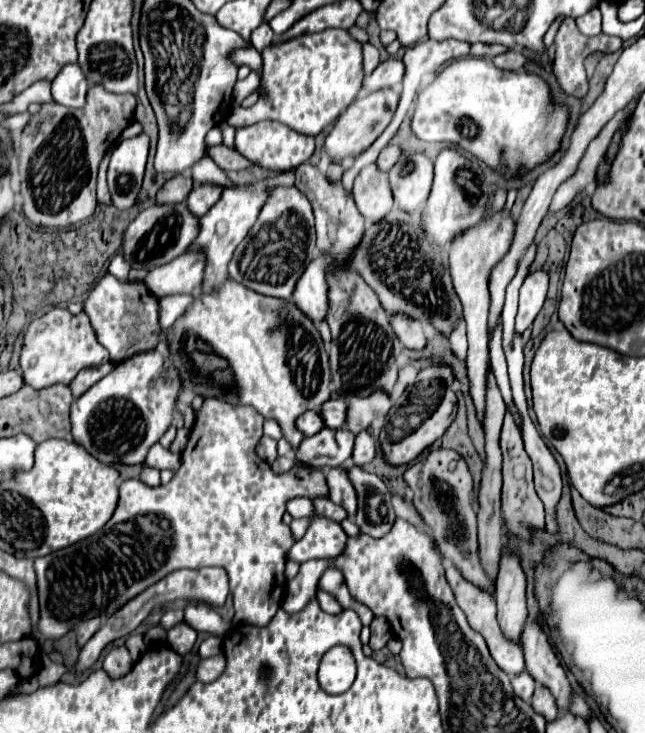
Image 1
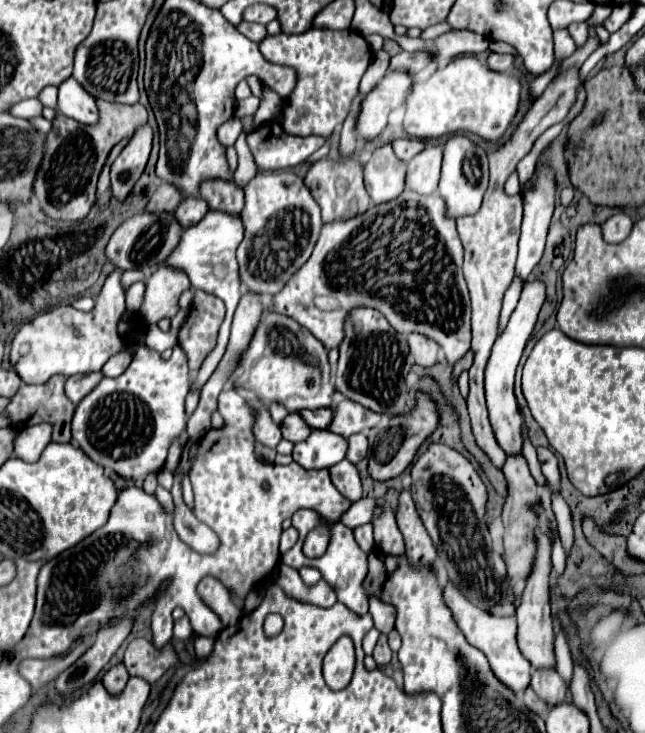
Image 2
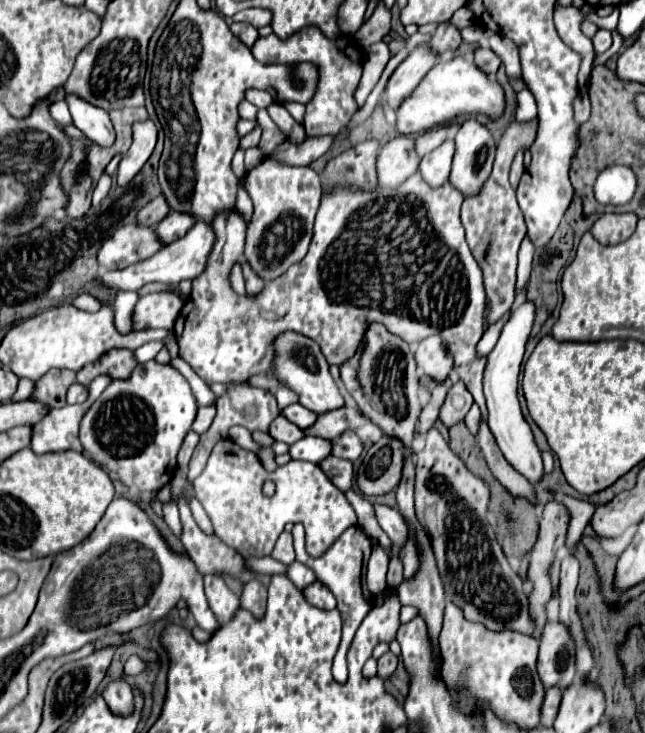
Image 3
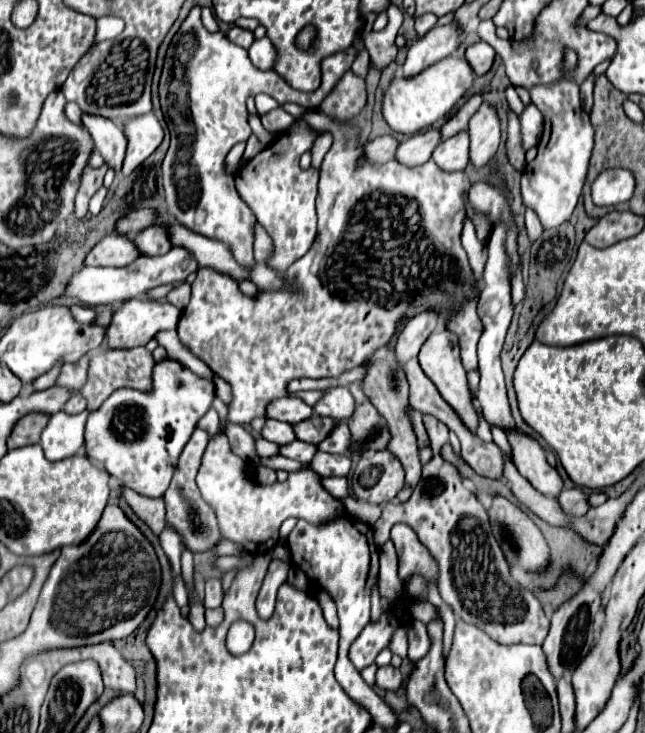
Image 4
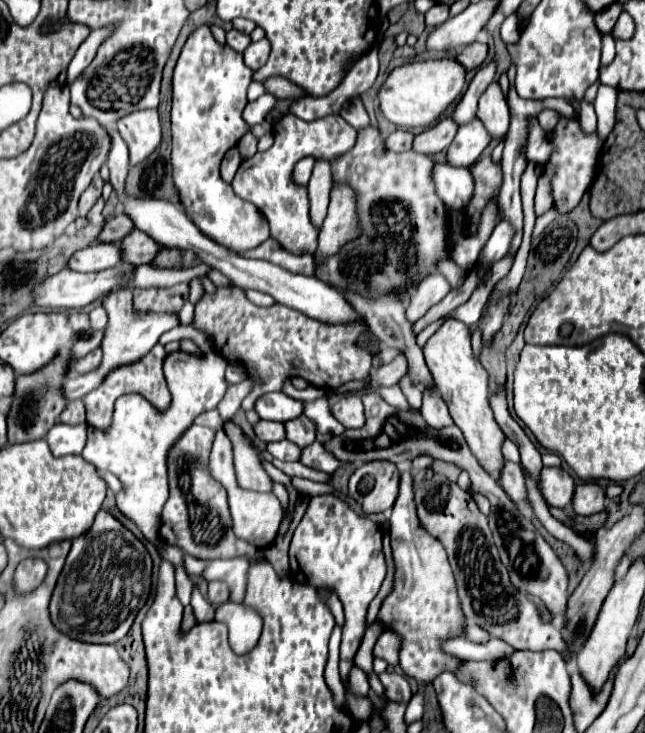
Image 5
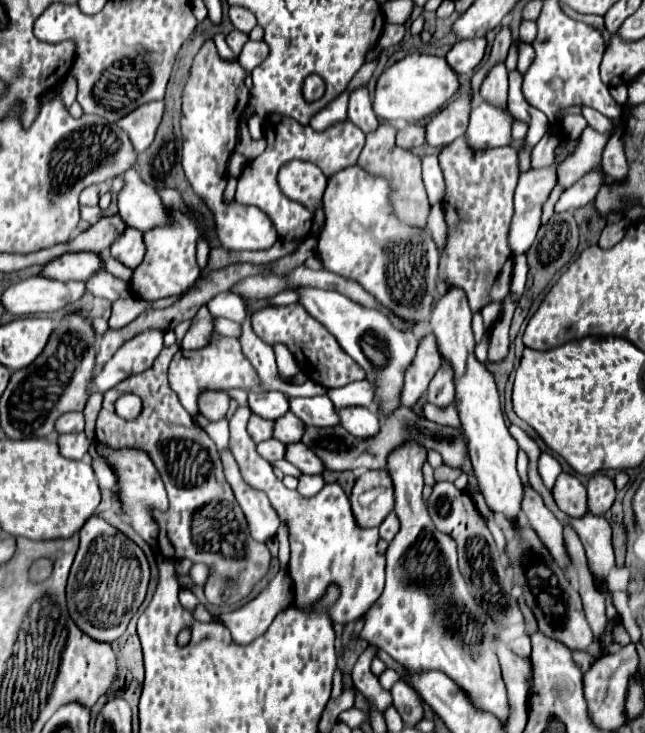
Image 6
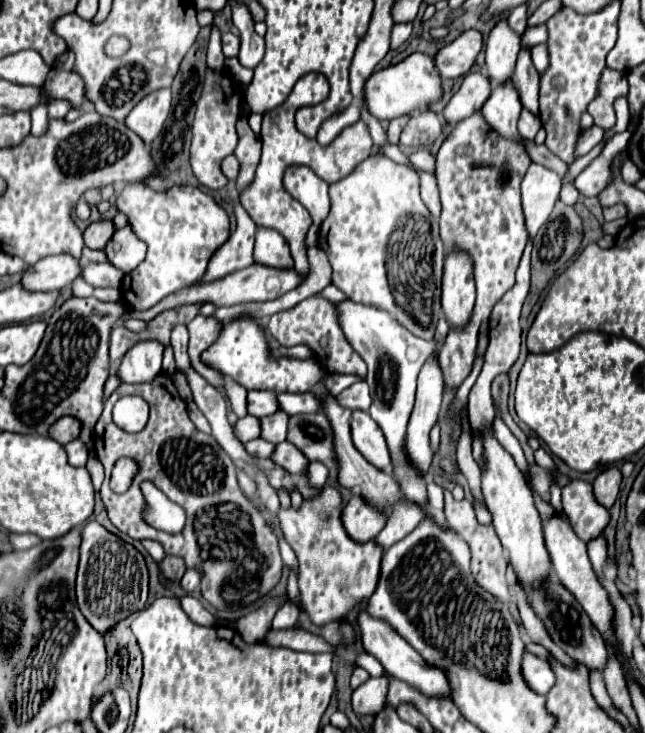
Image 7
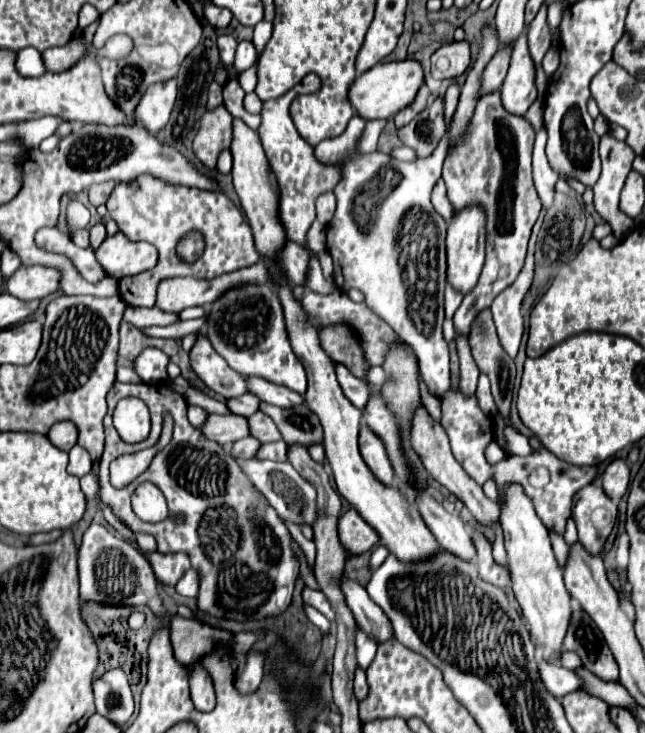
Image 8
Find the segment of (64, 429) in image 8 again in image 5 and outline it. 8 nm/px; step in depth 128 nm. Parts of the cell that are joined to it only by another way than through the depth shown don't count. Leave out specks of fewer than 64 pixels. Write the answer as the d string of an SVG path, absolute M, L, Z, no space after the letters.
M82 400L68 402L68 406L60 414L60 422L66 422L66 424L80 424L80 422L84 422L84 402Z

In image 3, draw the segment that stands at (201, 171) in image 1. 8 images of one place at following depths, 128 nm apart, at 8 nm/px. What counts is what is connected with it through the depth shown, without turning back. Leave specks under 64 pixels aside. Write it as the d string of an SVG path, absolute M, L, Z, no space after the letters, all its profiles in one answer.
M420 174L408 178L396 190L376 190L376 192L348 192L334 190L332 194L322 196L322 204L316 214L314 238L310 244L310 252L300 264L294 264L280 280L272 280L266 288L254 296L236 296L232 288L228 288L228 268L232 268L232 260L240 260L244 246L246 222L244 216L232 208L224 210L212 218L212 228L216 230L216 248L208 260L208 268L204 276L198 276L192 282L192 294L184 304L174 334L180 346L180 358L184 358L192 370L208 382L224 382L230 384L230 392L216 400L218 414L208 428L200 436L200 442L192 454L188 464L188 482L192 482L202 470L204 464L218 440L228 438L228 428L240 424L250 432L262 430L268 432L272 420L280 414L276 408L276 400L270 392L246 386L246 380L258 372L268 372L272 366L272 340L284 330L296 330L314 342L320 344L322 354L328 364L340 366L352 352L356 352L364 328L370 322L382 322L392 334L404 338L410 344L416 344L428 336L442 336L448 344L448 352L454 358L454 374L466 384L468 392L474 396L474 402L480 406L486 418L486 404L482 394L482 372L486 358L476 358L476 344L484 334L484 286L480 268L464 240L464 228L460 224L460 206L462 196L452 188L452 184L442 184L440 188L428 188Z

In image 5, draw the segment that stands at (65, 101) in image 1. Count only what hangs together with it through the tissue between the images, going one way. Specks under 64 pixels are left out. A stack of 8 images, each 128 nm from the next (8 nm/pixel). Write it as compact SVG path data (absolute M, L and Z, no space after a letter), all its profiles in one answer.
M108 130L108 136L110 136L110 152L108 152L106 164L110 168L110 184L118 192L118 198L124 204L124 212L132 218L132 222L138 230L150 234L162 246L194 252L200 258L200 262L204 262L206 266L210 266L214 270L220 270L228 280L232 280L232 284L240 286L242 290L248 290L248 288L260 290L264 294L270 294L278 304L300 310L300 312L304 312L312 318L318 318L318 320L324 320L324 322L346 322L346 320L354 320L358 316L354 312L354 308L334 288L320 282L316 276L294 274L294 272L280 268L280 266L266 262L266 260L242 258L234 250L228 250L228 248L216 244L214 240L204 236L192 224L192 220L184 214L184 210L178 204L172 204L168 200L158 200L158 198L130 198L130 196L126 196L124 194L124 180L126 180L126 174L128 174L128 148L126 148L124 140L120 138L118 130Z

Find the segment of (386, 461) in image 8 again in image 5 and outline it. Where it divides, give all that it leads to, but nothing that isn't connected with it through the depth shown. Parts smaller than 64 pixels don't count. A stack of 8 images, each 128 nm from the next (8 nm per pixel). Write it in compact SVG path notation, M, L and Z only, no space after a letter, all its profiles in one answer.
M340 396L338 402L330 404L330 410L332 416L346 428L360 428L364 424L364 406L360 402L360 396Z

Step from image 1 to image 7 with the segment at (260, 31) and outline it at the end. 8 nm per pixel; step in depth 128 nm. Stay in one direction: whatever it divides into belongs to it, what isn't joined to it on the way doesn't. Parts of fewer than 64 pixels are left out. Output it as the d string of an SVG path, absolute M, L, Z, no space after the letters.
M222 34L222 50L224 56L238 56L238 48L240 48L240 38L236 34Z

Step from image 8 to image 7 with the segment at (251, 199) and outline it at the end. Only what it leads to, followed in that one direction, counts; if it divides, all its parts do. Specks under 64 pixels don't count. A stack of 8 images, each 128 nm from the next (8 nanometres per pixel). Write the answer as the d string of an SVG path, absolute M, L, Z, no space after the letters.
M246 118L238 119L236 130L238 136L240 136L238 145L234 150L236 158L240 160L240 174L238 174L236 186L238 186L238 190L240 190L244 184L250 184L250 182L252 182L256 164L258 164L258 160L260 160L260 148L262 148L262 142L260 142L260 138L250 130Z

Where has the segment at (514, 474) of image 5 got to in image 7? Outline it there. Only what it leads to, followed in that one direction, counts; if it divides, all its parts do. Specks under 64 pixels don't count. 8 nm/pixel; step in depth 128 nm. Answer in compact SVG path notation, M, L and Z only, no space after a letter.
M558 516L542 520L542 530L544 530L544 542L546 542L546 550L550 554L550 562L552 562L552 570L556 574L556 578L576 596L576 600L582 604L582 608L590 616L592 624L600 630L600 634L604 638L610 640L610 644L616 652L616 644L612 638L612 606L608 602L608 594L604 594L604 588L600 588L600 584L596 580L596 574L594 574L592 564L586 554L586 542L582 542L574 534L570 524L562 522Z

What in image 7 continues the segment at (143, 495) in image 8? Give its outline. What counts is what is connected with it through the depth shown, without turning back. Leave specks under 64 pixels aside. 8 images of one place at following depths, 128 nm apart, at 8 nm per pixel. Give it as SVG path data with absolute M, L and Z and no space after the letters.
M148 480L142 482L140 490L148 504L144 516L150 526L164 532L180 532L184 528L184 522L186 522L184 510L172 500L168 500L166 494L160 488L156 488L154 482L148 482Z

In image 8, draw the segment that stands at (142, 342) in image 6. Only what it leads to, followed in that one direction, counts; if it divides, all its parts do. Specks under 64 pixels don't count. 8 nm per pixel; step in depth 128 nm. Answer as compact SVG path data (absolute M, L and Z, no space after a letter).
M144 348L138 354L138 358L134 360L134 370L142 382L158 384L168 378L166 376L168 362L170 362L170 358L164 352L160 352L158 348Z

